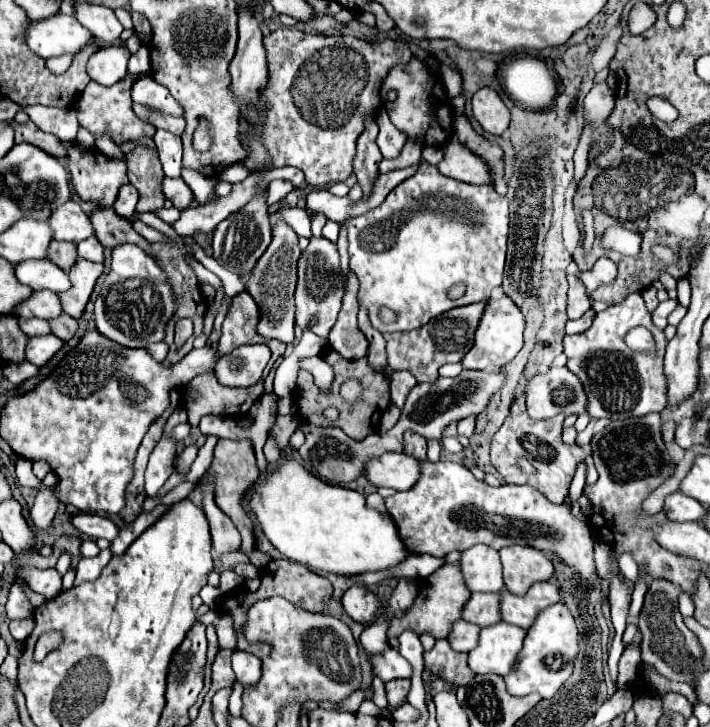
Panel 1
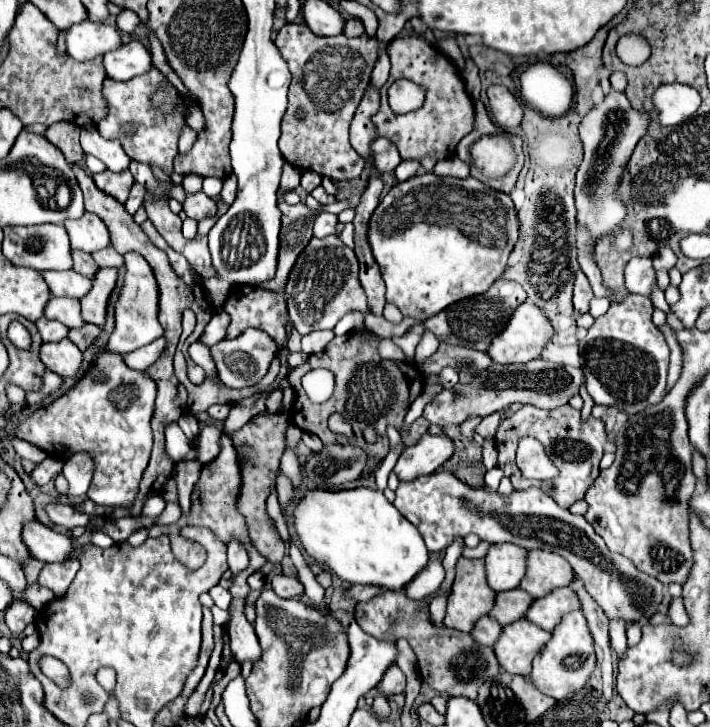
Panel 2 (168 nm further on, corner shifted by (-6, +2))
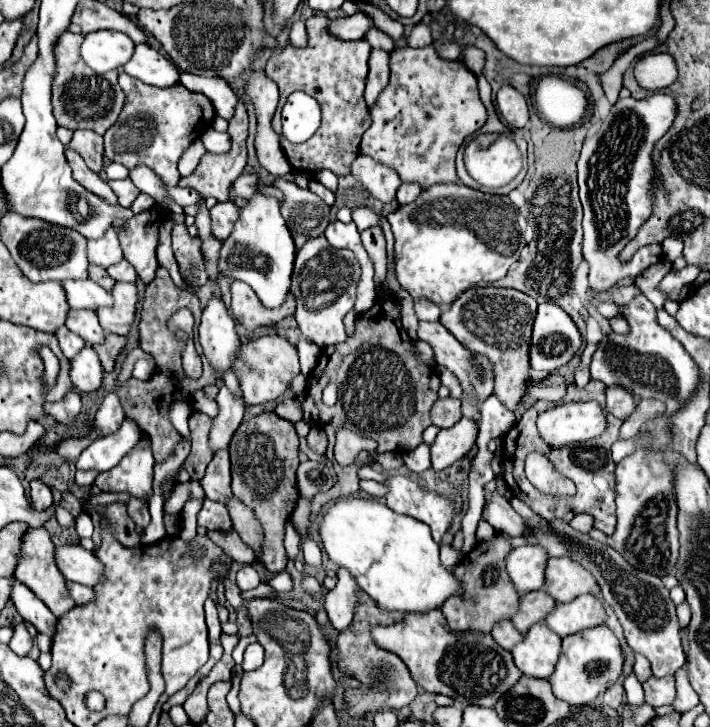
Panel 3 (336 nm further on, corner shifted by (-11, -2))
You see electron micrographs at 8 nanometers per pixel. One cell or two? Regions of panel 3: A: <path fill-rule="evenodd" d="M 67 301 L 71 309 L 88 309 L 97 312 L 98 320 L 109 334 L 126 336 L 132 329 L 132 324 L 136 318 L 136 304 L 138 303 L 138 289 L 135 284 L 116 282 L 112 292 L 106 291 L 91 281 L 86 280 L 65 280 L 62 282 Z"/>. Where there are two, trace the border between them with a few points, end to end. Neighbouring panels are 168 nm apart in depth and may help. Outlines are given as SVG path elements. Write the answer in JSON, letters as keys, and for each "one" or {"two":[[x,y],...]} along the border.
{"A":{"two":[[111,292],[112,304],[103,306],[96,311]]}}

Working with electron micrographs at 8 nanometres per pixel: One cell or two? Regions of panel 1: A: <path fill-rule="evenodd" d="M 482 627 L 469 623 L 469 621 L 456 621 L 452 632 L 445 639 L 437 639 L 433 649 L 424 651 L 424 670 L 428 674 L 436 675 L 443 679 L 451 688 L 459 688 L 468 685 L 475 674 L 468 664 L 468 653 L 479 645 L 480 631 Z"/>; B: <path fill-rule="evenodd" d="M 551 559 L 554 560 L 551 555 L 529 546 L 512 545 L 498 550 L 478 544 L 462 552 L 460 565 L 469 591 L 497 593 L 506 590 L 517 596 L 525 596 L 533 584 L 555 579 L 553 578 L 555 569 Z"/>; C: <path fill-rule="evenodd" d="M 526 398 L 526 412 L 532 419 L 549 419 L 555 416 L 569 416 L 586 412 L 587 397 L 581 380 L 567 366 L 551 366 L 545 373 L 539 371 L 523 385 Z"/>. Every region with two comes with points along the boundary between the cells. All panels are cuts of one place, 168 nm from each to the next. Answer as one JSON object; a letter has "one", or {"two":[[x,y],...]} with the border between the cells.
{"A":{"two":[[446,637],[454,650],[464,651],[467,654]]},"B":{"two":[[499,550],[502,570],[504,589]]},"C":"one"}

